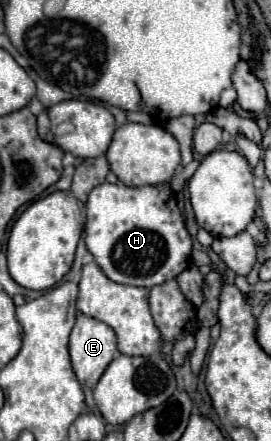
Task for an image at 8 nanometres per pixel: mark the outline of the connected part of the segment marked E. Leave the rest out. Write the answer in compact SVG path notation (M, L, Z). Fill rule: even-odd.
M78 313L76 325L70 333L70 357L78 381L84 387L94 387L114 355L114 331L106 323Z

